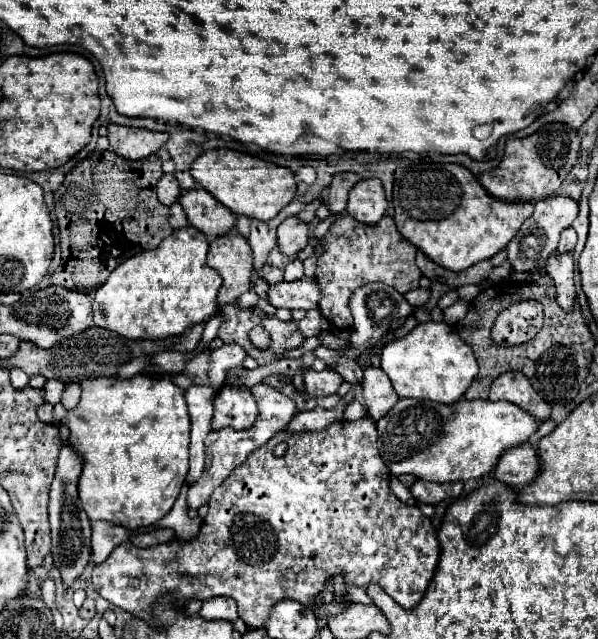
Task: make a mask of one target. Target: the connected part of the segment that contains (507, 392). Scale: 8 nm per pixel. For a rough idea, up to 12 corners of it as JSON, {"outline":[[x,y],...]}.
{"outline":[[523,373],[493,381],[489,401],[519,405],[537,421],[551,417]]}

